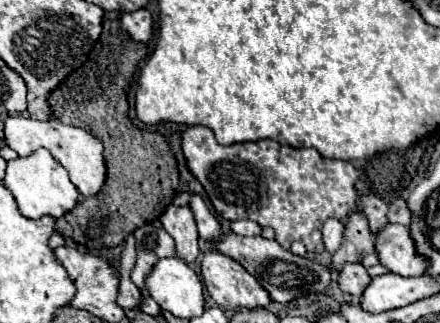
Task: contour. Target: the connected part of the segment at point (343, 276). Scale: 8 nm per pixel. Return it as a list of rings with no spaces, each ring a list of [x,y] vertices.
[[[346,264],[338,272],[340,290],[348,292],[348,294],[354,294],[354,296],[360,296],[370,280],[372,278],[368,276],[368,272],[366,272],[366,268],[362,264]]]

